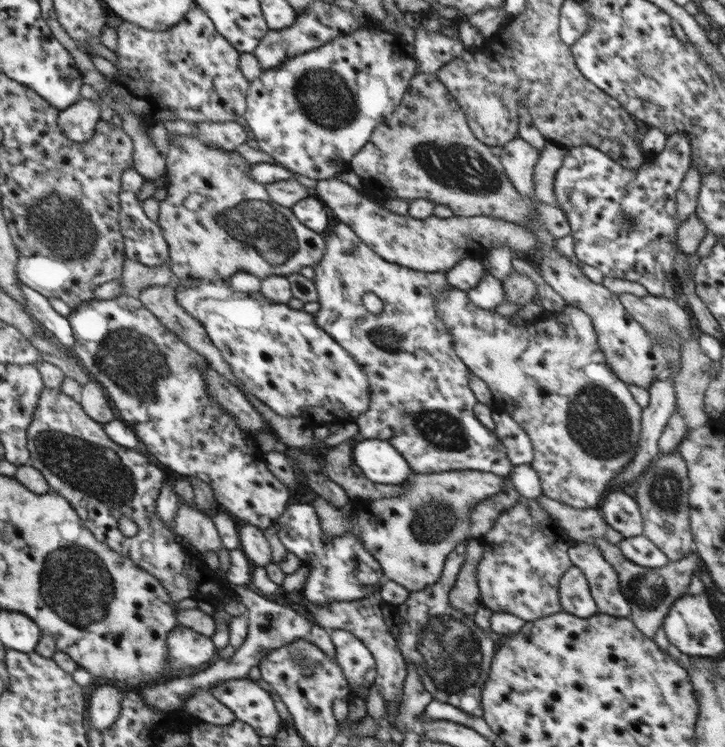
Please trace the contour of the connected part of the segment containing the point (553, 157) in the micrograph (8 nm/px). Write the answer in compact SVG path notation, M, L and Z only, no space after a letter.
M548 142L539 153L534 167L534 196L546 204L557 205L554 179L556 171L562 166L567 149Z

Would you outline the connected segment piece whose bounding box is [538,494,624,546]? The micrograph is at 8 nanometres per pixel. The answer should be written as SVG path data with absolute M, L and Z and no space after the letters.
M543 494L538 497L538 502L552 518L556 518L569 538L577 542L586 542L588 537L596 537L620 546L620 541L624 539L622 534L618 534L618 531L608 526L604 517L595 508L578 510Z

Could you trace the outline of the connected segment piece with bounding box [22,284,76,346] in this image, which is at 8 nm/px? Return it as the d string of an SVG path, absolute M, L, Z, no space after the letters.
M22 284L22 296L26 302L27 313L40 324L40 327L64 346L75 344L75 332L67 317L56 312L50 299L36 289Z

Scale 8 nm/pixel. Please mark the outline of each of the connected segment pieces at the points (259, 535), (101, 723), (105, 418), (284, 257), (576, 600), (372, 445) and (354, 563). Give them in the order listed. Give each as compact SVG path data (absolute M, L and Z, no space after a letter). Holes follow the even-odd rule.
M245 523L238 528L241 550L254 565L264 566L273 561L272 548L263 534L263 529Z
M112 684L94 686L88 699L91 705L89 722L100 731L110 728L120 716L124 692L127 691Z
M90 381L82 387L80 405L86 410L88 417L102 426L116 419L114 410L110 408L111 402L100 384Z
M182 130L176 133L170 133L170 137L170 149L168 150L168 154L164 156L166 170L162 180L162 185L166 188L167 195L159 202L159 217L157 222L160 224L160 228L163 229L163 236L166 237L168 248L170 248L170 251L168 252L168 256L170 256L169 266L177 283L184 285L184 287L188 287L188 283L192 285L196 277L198 277L198 279L208 279L208 281L212 282L216 279L229 280L229 278L238 271L250 272L250 274L256 275L259 279L266 278L270 275L286 277L292 273L299 273L301 268L313 267L323 259L326 250L326 240L319 232L314 232L307 226L304 226L304 224L294 216L294 213L290 208L284 208L284 206L274 203L269 197L266 185L260 184L260 182L256 182L256 180L252 180L252 176L250 176L250 167L252 167L252 164L243 158L237 151L224 152L219 149L209 148L197 138L198 136L188 136L188 134ZM190 194L200 194L200 196L204 196L204 198L206 198L206 203L199 208L196 208L196 210L189 210L186 208L186 200L188 200Z
M570 566L560 578L560 604L564 611L579 618L589 618L597 613L588 580L577 566Z
M356 438L352 462L362 470L362 475L378 484L402 485L412 474L404 456L388 441Z
M296 503L285 508L282 516L275 522L277 532L282 539L281 543L304 564L310 567L305 588L301 591L306 598L318 606L330 602L350 602L362 600L370 592L381 589L385 576L377 560L364 548L360 536L346 532L344 536L334 537L329 544L322 541L322 526L316 510L311 504Z

